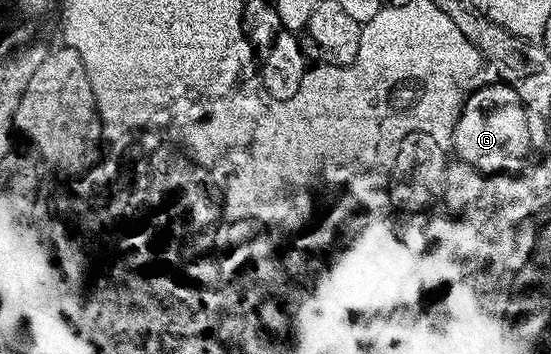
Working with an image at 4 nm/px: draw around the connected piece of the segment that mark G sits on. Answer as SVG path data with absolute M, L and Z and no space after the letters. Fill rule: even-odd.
M501 81L484 83L467 98L455 125L452 141L455 156L485 175L515 172L530 153L530 133L526 129L528 111L518 93Z

